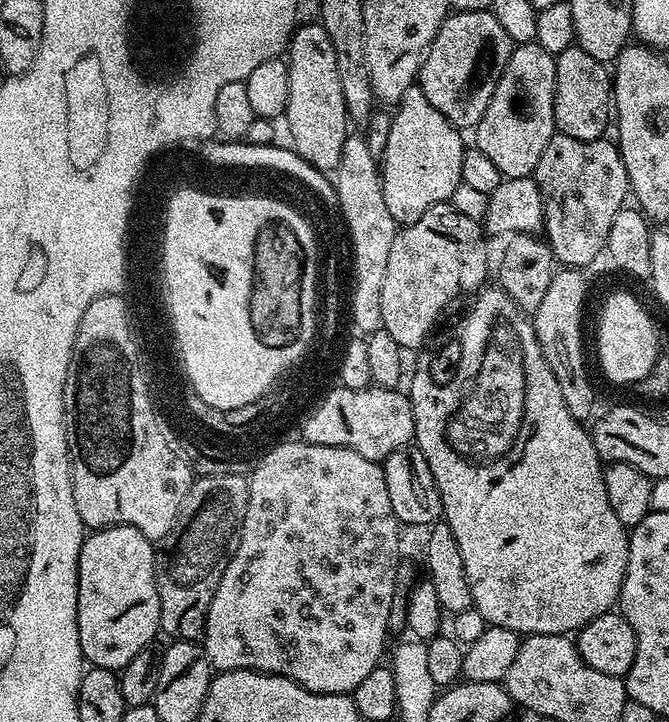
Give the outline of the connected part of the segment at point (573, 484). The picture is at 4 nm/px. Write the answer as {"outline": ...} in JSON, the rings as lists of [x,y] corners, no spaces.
{"outline":[[[505,311],[498,320],[493,320],[484,348],[486,360],[482,366],[474,364],[478,362],[476,354],[468,354],[472,358],[466,362],[468,366],[464,368],[468,368],[468,372],[478,372],[481,369],[483,371],[474,391],[468,394],[468,400],[460,400],[458,410],[448,410],[448,414],[412,410],[416,431],[414,444],[420,448],[431,474],[436,478],[438,494],[441,496],[443,523],[448,524],[450,530],[454,530],[458,550],[462,550],[462,566],[466,566],[466,582],[470,582],[472,607],[478,609],[486,623],[494,627],[506,627],[510,631],[529,636],[575,634],[594,618],[617,607],[620,587],[628,565],[629,529],[622,522],[618,522],[618,514],[614,514],[610,498],[606,498],[605,465],[594,446],[591,431],[581,421],[576,420],[574,414],[570,414],[570,410],[566,408],[566,402],[562,402],[562,386],[558,386],[558,378],[554,378],[542,354],[542,346],[538,342],[531,319],[527,315],[511,316]]]}

